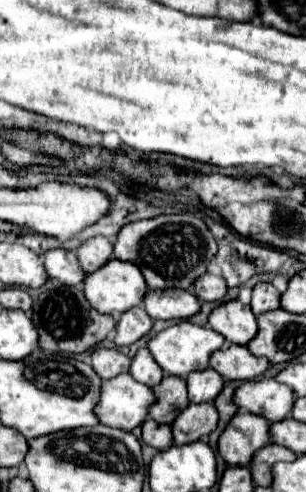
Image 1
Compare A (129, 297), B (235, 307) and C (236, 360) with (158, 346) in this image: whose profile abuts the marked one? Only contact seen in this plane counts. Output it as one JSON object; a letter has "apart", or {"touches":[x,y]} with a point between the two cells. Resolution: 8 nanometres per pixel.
{"A":"apart","B":{"touches":[217,332]},"C":{"touches":[213,352]}}

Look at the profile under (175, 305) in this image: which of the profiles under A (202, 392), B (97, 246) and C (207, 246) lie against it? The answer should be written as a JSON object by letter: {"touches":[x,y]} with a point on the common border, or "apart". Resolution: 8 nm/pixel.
{"A":"apart","B":"apart","C":{"touches":[168,288]}}

